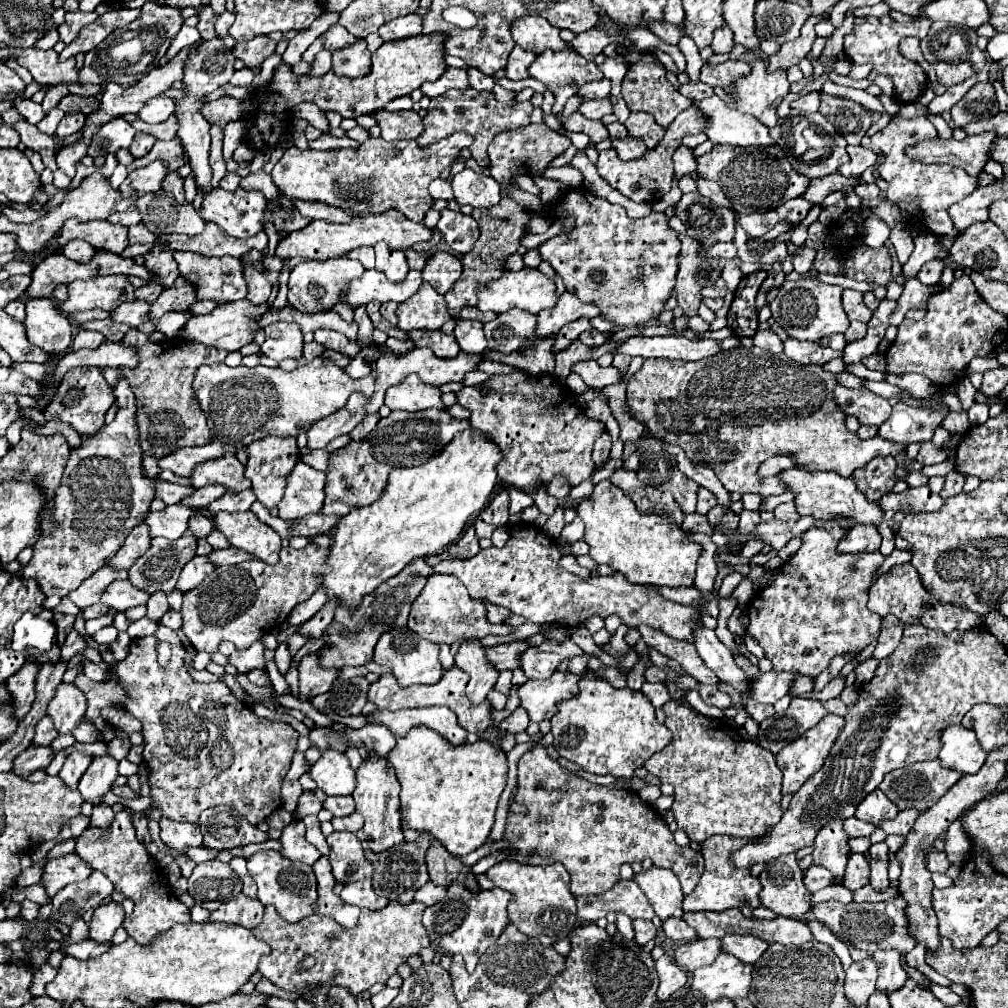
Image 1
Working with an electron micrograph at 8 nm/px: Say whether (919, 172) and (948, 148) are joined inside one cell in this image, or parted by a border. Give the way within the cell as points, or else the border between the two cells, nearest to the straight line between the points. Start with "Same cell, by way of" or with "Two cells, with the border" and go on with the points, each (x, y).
Two cells, with the border (937, 136), (933, 138), (920, 138), (915, 144), (909, 145), (906, 148), (907, 157), (926, 164), (947, 164), (964, 169), (969, 175), (977, 176)

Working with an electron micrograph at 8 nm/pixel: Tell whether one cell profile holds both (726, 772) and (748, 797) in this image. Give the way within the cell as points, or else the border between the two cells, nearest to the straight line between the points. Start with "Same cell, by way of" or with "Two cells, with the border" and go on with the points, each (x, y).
Same cell, by way of (737, 785)

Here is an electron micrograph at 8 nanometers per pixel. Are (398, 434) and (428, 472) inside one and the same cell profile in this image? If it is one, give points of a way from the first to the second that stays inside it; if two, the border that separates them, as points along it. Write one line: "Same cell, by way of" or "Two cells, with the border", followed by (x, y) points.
Two cells, with the border (387, 484), (388, 476), (392, 473), (393, 469), (416, 467), (427, 462), (431, 457), (440, 453), (440, 450), (448, 442), (451, 442), (452, 438)

